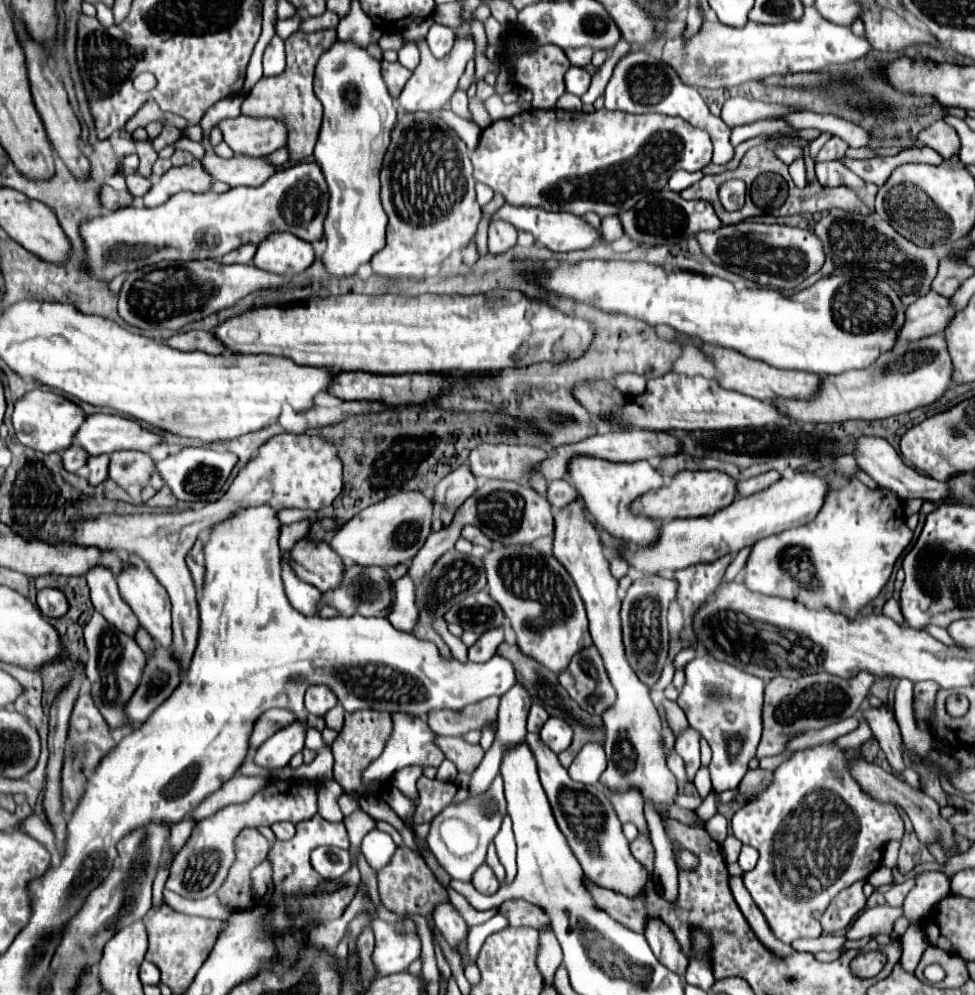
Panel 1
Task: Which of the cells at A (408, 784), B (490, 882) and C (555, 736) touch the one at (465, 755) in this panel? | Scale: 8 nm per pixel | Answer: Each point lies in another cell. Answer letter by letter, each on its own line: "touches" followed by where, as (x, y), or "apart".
A: apart
B: apart
C: apart

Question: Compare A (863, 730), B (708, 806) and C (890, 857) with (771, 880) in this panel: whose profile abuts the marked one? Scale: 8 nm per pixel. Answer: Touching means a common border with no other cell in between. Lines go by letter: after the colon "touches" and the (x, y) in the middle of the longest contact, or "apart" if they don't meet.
A: touches (846, 747)
B: apart
C: touches (884, 847)

